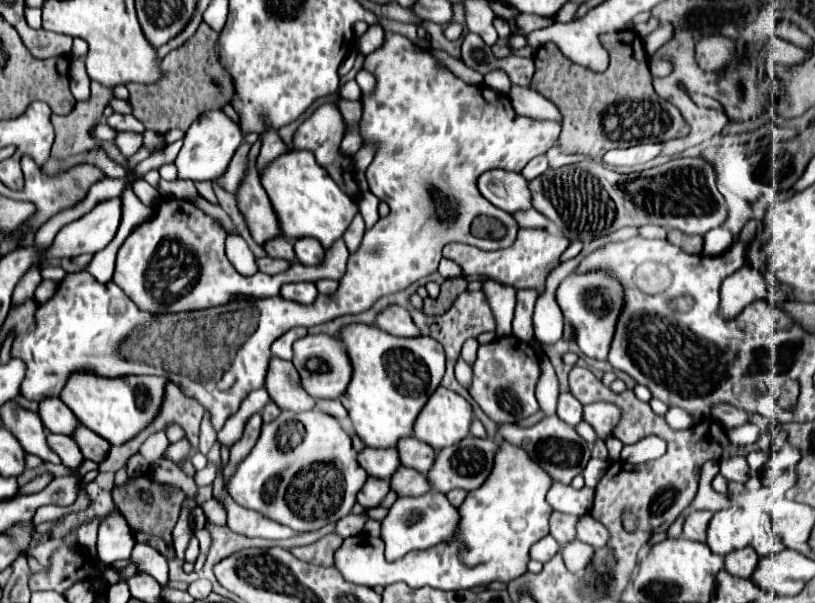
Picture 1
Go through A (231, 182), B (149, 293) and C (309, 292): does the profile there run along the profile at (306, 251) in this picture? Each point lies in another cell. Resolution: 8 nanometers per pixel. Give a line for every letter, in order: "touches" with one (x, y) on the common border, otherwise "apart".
A: apart
B: touches (313, 264)
C: apart

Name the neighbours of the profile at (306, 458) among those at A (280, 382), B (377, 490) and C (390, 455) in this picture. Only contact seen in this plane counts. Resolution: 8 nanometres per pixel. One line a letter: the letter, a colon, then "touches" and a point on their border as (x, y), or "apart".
A: touches (297, 412)
B: touches (360, 487)
C: touches (361, 465)

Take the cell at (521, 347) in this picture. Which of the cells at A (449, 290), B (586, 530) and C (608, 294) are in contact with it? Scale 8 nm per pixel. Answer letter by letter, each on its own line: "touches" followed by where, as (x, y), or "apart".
A: apart
B: apart
C: apart

